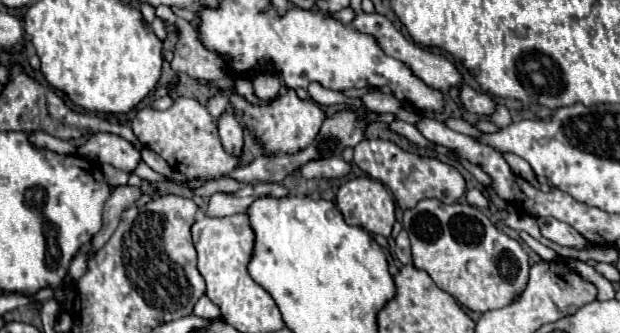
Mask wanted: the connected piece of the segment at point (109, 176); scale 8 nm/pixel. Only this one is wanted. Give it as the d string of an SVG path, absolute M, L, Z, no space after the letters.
M102 164L102 174L104 174L104 180L112 186L112 188L116 188L116 186L124 186L126 182L128 182L128 172L124 172L124 170L118 170L118 168L114 168L114 166L110 166L110 164Z

